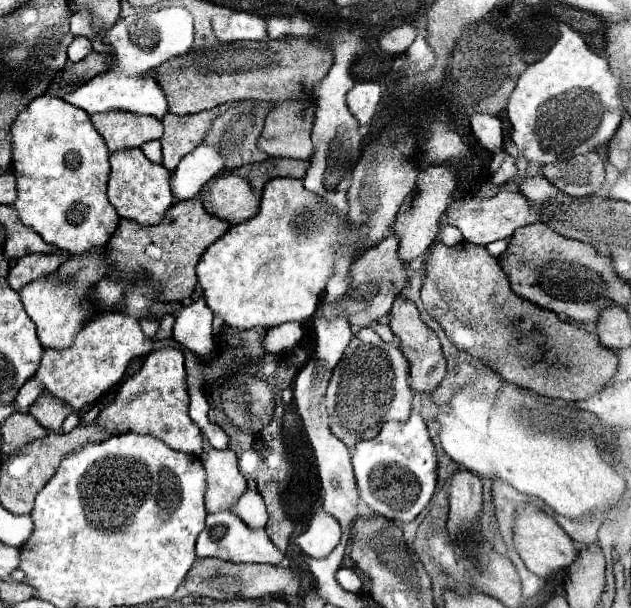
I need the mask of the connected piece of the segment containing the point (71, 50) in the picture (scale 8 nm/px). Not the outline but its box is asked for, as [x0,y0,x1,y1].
[68,36,92,62]

